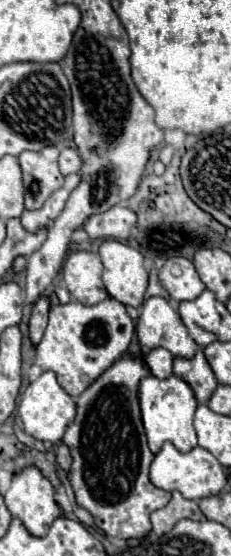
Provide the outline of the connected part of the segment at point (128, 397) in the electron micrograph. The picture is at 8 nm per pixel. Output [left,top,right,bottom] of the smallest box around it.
[62,356,170,540]

